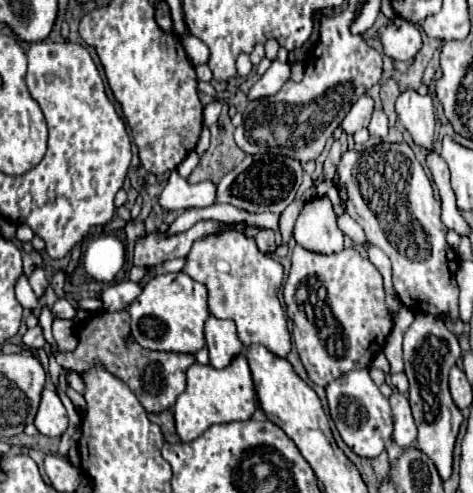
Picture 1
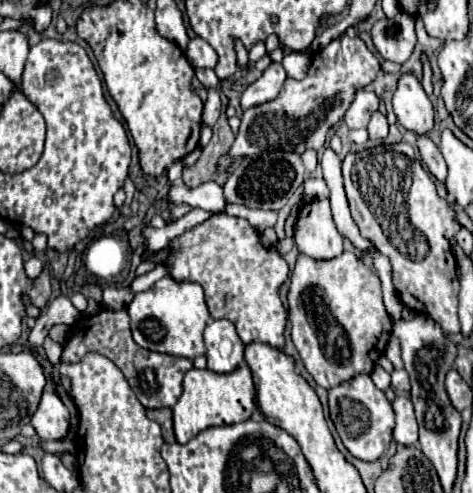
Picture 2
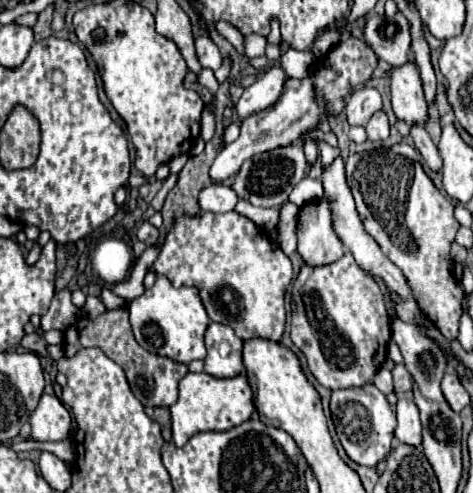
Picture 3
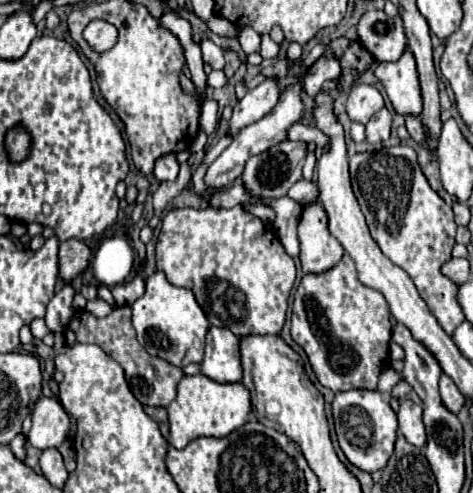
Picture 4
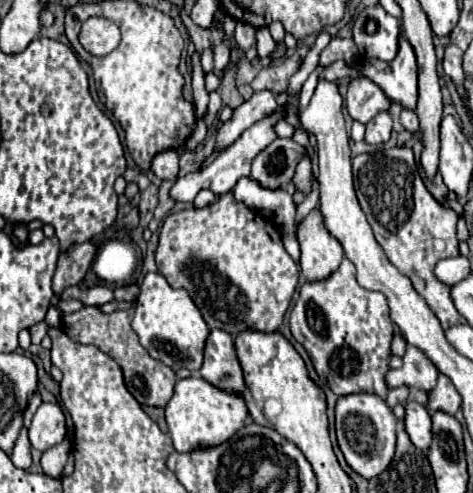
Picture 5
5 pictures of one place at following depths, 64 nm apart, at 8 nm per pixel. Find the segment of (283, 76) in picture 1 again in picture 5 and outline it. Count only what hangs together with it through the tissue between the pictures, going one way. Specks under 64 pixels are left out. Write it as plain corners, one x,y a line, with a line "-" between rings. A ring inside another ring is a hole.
272,90
254,92
244,104
240,104
234,110
232,118
228,122
224,122
222,128
218,128
216,148
220,148
220,150
228,148
246,128
250,128
252,124
256,124
264,116
272,114
276,108
278,108
278,104
276,104
276,98
274,98

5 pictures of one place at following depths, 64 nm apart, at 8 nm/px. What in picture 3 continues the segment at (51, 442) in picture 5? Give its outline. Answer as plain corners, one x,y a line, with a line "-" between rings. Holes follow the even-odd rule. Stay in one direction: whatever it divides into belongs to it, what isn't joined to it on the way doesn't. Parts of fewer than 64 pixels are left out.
42,394
30,424
34,440
64,440
70,432
70,412
54,394

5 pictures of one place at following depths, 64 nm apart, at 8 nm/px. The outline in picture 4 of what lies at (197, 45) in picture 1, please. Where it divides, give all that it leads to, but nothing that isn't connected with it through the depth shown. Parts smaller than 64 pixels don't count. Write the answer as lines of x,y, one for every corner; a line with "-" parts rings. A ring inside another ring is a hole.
204,38
200,40
200,48
202,48
202,58
206,64
210,64
214,70
224,68
224,54
220,46
216,46
210,38

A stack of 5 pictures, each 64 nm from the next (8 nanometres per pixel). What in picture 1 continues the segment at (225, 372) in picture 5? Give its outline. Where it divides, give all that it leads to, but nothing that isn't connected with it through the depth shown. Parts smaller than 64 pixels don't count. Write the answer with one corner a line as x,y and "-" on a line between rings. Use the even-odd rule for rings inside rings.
210,314
206,320
206,346
210,350
210,366
224,368
230,364
234,354
242,352
242,344
236,336
236,324

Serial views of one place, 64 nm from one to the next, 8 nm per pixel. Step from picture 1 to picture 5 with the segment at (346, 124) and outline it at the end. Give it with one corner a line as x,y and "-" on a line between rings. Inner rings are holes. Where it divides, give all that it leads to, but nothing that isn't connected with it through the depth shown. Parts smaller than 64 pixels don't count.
360,76
350,82
348,96
346,96
346,108
348,108
348,114
352,116
352,120
366,124
378,112
388,110
388,106
390,106
390,100
372,80

